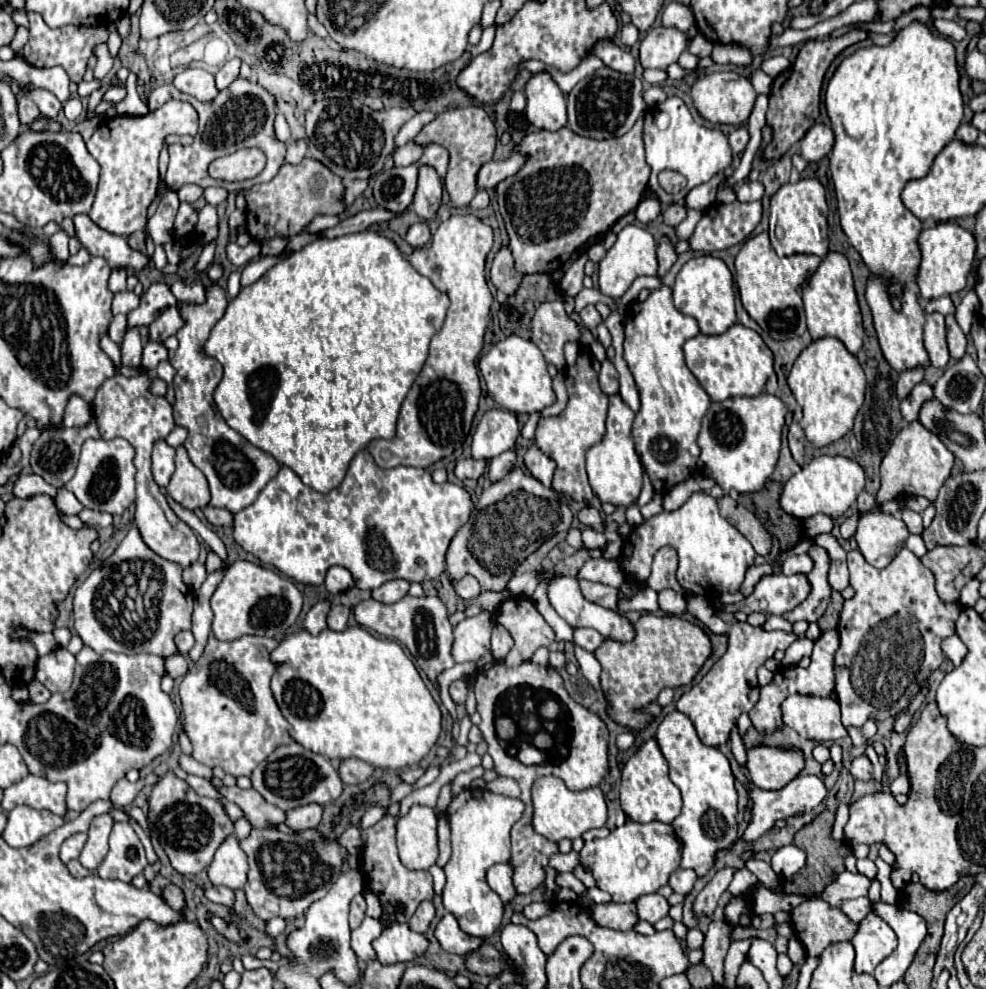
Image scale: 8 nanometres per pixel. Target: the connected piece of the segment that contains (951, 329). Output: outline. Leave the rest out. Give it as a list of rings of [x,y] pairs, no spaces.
[[[950,314],[946,316],[946,334],[948,334],[948,348],[950,348],[950,356],[960,360],[966,354],[966,336],[960,330],[956,318]]]

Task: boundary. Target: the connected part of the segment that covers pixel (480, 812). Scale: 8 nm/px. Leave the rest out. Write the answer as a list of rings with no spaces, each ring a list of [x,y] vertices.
[[[468,788],[456,794],[446,808],[452,828],[452,856],[444,866],[446,888],[442,894],[444,908],[452,912],[460,928],[478,938],[490,938],[502,922],[504,902],[486,884],[486,870],[510,858],[510,830],[522,818],[524,804],[520,798],[494,794],[490,790]]]

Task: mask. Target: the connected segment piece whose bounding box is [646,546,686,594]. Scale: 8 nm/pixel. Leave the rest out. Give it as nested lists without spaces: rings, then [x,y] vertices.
[[[664,546],[656,552],[654,564],[652,564],[652,574],[646,580],[646,586],[654,588],[656,592],[664,588],[672,588],[680,594],[686,594],[680,584],[676,582],[676,568],[678,568],[678,554],[672,546]]]

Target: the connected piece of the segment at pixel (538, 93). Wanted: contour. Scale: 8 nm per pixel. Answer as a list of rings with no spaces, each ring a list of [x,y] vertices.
[[[548,72],[532,74],[526,82],[526,118],[542,130],[560,130],[566,124],[566,98]]]

